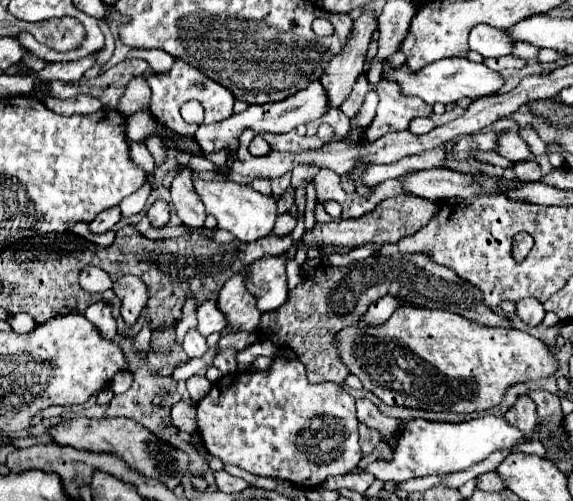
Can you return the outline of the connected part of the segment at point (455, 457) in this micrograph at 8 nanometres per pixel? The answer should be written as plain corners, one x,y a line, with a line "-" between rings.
484,415
466,423
430,423
424,419
414,419
410,423
404,423
402,435
398,437
398,445
394,447
394,459
390,463
368,463
364,471
372,473
380,481
394,483
426,475
444,475
462,471
498,449
514,447
518,441
522,441
522,433
518,429
512,429
512,425
508,425
504,417

